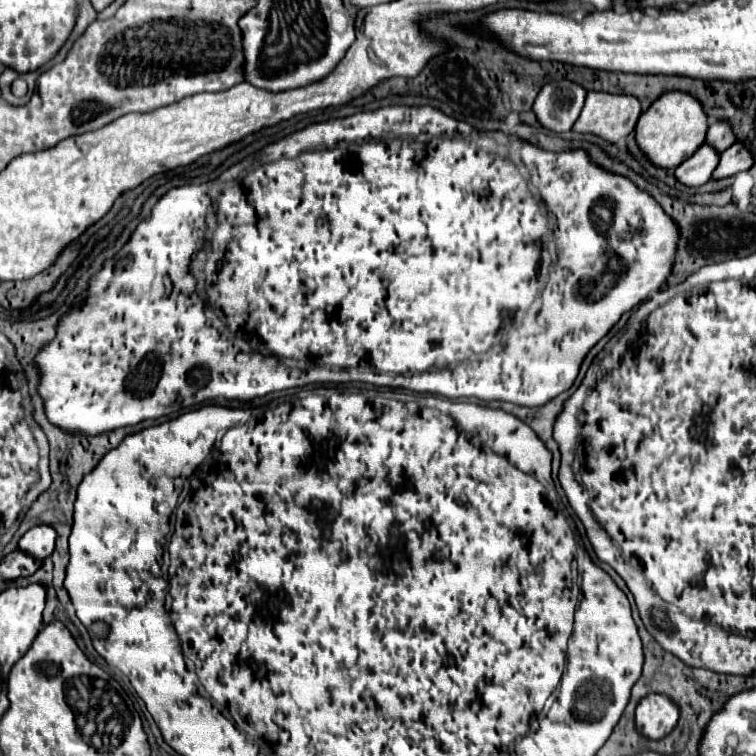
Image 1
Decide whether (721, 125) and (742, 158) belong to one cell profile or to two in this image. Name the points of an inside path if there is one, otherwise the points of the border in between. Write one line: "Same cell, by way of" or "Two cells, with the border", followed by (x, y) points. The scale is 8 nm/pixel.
Two cells, with the border (721, 153), (725, 152), (728, 148), (730, 148), (730, 146), (732, 146), (732, 144), (734, 144), (734, 142), (737, 141)

